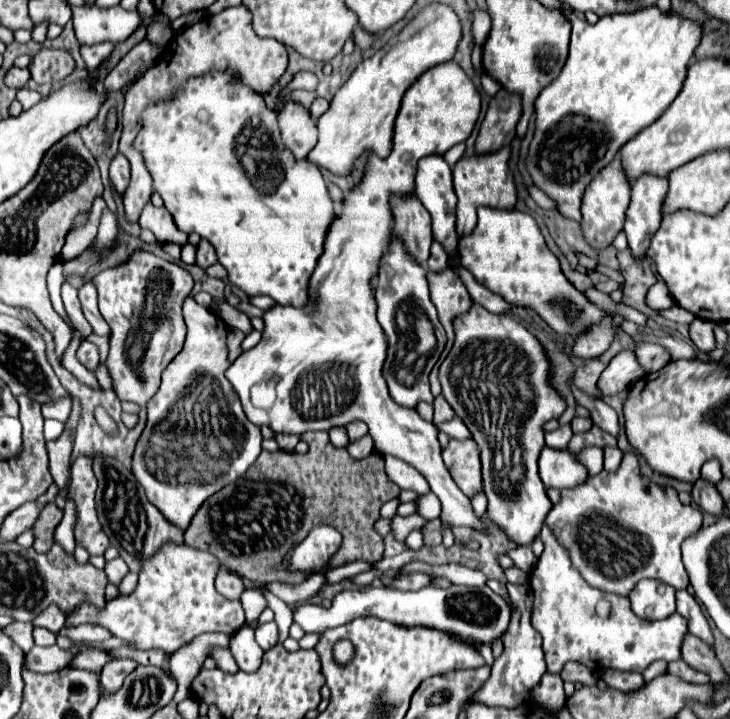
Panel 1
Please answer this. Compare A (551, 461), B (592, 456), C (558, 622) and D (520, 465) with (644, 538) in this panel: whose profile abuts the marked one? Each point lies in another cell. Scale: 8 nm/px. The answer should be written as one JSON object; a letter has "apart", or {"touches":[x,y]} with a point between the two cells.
{"A":{"touches":[574,486]},"B":{"touches":[596,474]},"C":{"touches":[577,569]},"D":{"touches":[546,514]}}

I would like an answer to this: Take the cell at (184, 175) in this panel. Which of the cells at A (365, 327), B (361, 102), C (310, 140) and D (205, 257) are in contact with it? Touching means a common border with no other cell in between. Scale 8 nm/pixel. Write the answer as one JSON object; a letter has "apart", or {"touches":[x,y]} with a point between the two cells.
{"A":{"touches":[312,272]},"B":{"touches":[312,163]},"C":{"touches":[284,142]},"D":{"touches":[212,247]}}

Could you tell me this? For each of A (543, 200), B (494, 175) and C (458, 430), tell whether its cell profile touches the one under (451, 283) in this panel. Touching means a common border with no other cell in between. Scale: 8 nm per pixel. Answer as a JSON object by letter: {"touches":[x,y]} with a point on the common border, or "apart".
{"A":"apart","B":"apart","C":"apart"}

